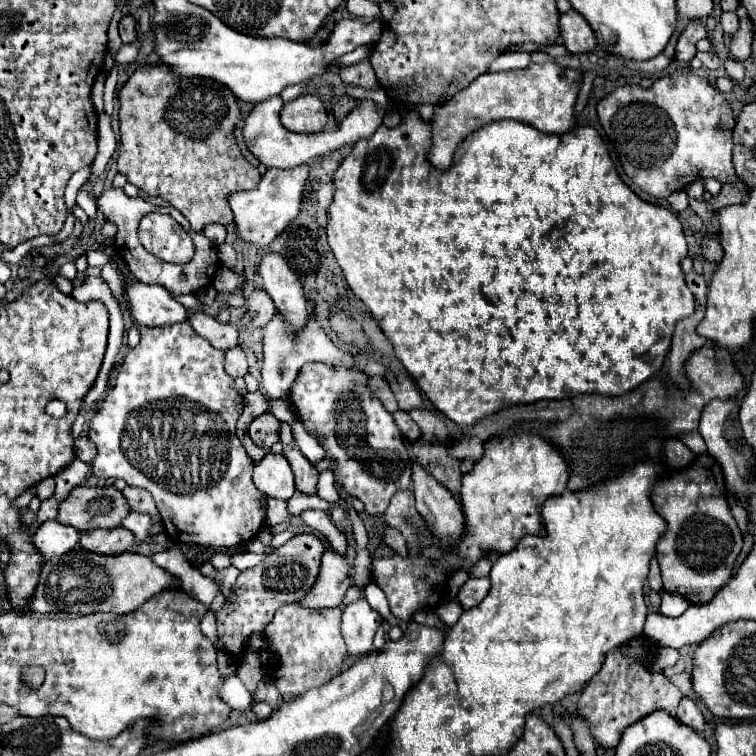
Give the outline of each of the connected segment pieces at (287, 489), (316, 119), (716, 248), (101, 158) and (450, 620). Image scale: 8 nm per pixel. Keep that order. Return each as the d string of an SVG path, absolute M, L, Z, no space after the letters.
M269 452L253 472L253 484L269 498L289 500L295 492L293 472L283 454Z
M303 94L281 108L281 124L291 132L321 132L327 124L327 112L317 96Z
M705 238L703 244L701 244L701 254L703 254L705 260L719 262L723 258L723 248L715 238Z
M99 114L99 152L97 152L93 164L91 164L93 172L91 172L91 176L89 176L89 182L85 184L85 190L89 192L89 196L91 196L93 200L95 200L93 186L95 186L97 178L105 172L105 166L107 166L107 162L111 160L111 156L113 156L113 152L115 152L115 146L117 146L117 144L115 144L115 134L113 134L109 122L111 122L111 118L109 118L107 114Z
M453 600L453 602L447 602L447 604L441 604L441 606L437 608L437 614L439 614L439 618L441 618L441 620L443 620L447 626L455 624L455 622L459 620L461 612L463 612L463 608L461 608L461 604L459 604L457 600Z

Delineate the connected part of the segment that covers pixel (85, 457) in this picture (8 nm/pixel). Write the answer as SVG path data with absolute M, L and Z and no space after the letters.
M81 436L81 438L73 440L73 450L75 450L75 456L83 462L93 462L93 458L97 454L95 444L87 436Z

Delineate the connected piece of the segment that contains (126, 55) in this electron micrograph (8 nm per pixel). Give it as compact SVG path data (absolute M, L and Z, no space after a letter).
M139 40L137 44L123 44L123 46L117 50L117 54L115 54L115 62L117 62L117 64L131 64L131 62L135 62L139 46L141 46L141 40Z

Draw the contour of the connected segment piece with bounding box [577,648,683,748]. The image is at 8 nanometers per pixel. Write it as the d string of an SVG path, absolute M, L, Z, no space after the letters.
M615 648L607 654L601 672L585 686L577 702L577 716L587 720L591 736L595 736L593 740L599 746L615 748L621 740L621 732L647 714L665 710L667 714L675 716L681 698L683 694L665 678L665 674L649 672L643 664L637 664L637 660L629 660L629 656L621 654L621 650Z

